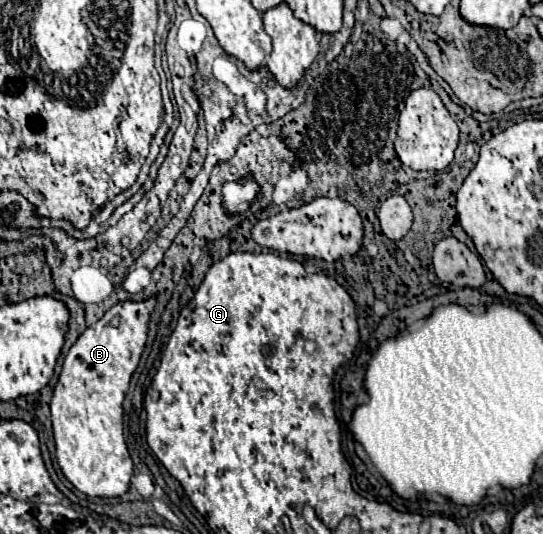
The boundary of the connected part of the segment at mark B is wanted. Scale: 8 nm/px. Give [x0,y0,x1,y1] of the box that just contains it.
[50,298,154,498]

